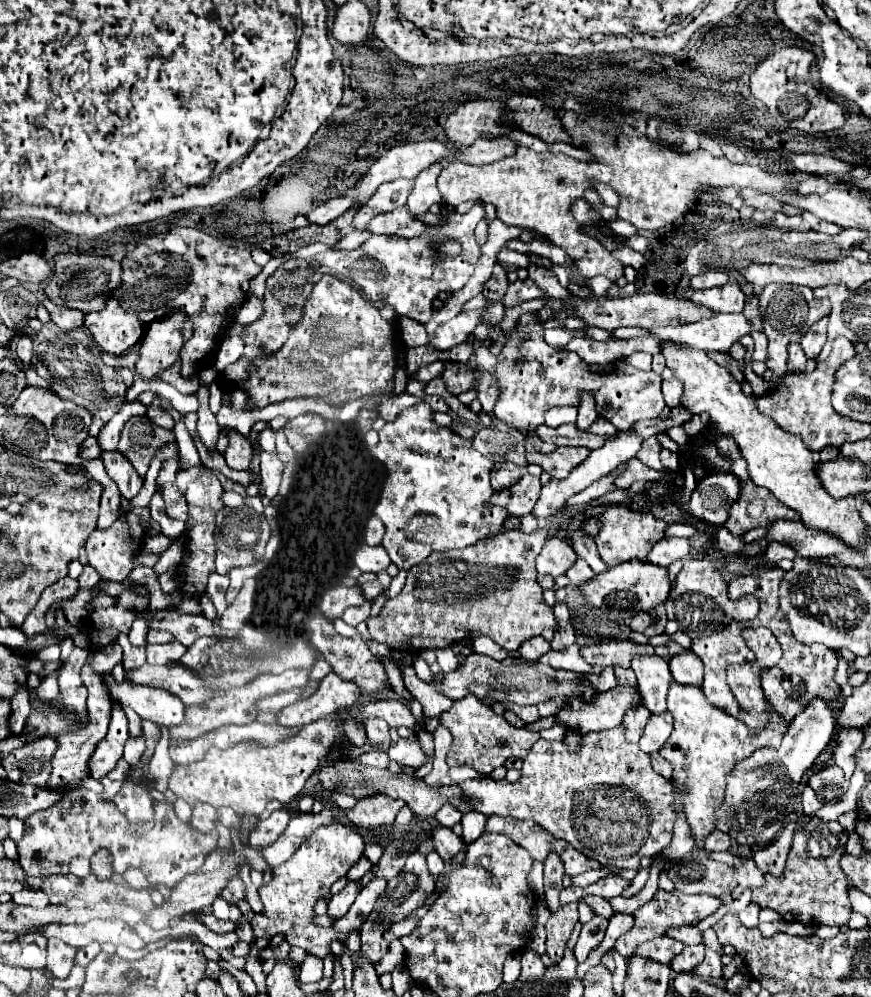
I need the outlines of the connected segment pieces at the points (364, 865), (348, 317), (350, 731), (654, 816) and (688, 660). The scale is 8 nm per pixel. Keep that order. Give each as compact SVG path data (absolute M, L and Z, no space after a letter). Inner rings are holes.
M362 855L360 857L360 860L358 860L358 862L354 864L350 869L350 874L348 872L348 880L359 880L363 875L370 871L370 868L372 868L372 864L370 864L367 858L364 858L364 856Z
M326 272L314 284L304 316L282 350L270 358L262 358L250 372L250 378L238 386L250 396L250 404L256 408L302 396L338 406L370 396L364 406L386 422L394 422L406 406L420 402L420 398L408 392L388 392L388 376L376 376L378 368L388 368L388 360L396 360L396 346L398 336L392 322L384 320L378 308L350 282Z
M346 720L344 722L344 734L356 744L356 746L362 746L366 742L366 732L362 726L354 726L352 720Z
M616 726L602 732L588 732L582 746L570 752L562 742L538 740L526 754L522 766L522 778L518 782L474 778L464 780L460 788L470 796L478 798L478 812L484 816L502 814L518 820L534 820L546 828L554 838L570 842L576 850L588 858L600 862L600 866L616 868L640 868L640 858L660 854L672 840L672 828L676 820L672 784L656 774L650 766L650 756L638 748L638 744L628 744L624 740L624 726Z
M692 650L670 658L670 672L678 684L702 686L702 660Z

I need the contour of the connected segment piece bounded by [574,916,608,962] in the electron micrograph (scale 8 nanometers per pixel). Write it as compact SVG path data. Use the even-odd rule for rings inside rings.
M594 916L590 922L586 922L586 924L582 926L580 938L578 938L576 948L574 948L578 962L584 962L586 956L588 956L588 952L602 942L606 926L608 926L608 920L606 920L606 918L600 918L600 916Z

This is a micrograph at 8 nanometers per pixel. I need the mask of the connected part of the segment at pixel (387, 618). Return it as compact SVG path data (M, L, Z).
M618 466L610 476L600 478L598 482L590 484L584 492L576 494L574 498L570 498L564 506L547 518L546 528L536 528L532 534L522 534L518 530L500 530L498 534L492 534L490 538L470 546L470 548L462 548L462 550L440 550L440 552L432 552L422 564L416 564L414 568L408 570L408 578L406 584L402 588L402 592L396 598L390 598L384 608L380 610L378 618L368 618L368 630L372 640L388 644L394 650L436 650L436 648L448 648L454 646L460 640L474 640L478 636L488 636L492 638L498 646L506 648L506 650L518 650L520 644L532 636L542 634L542 630L550 628L554 630L556 622L554 622L554 614L552 610L544 604L542 600L542 588L536 582L536 564L534 558L540 554L546 538L551 521L560 515L563 508L568 506L586 506L590 500L596 500L600 496L604 496L606 492L616 490L614 486L614 478L616 472L620 472L624 468Z

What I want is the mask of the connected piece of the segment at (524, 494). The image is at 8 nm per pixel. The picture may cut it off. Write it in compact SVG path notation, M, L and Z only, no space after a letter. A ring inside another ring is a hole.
M526 474L518 484L510 486L510 502L504 508L508 512L508 518L530 514L540 496L541 488L540 478L530 474Z

